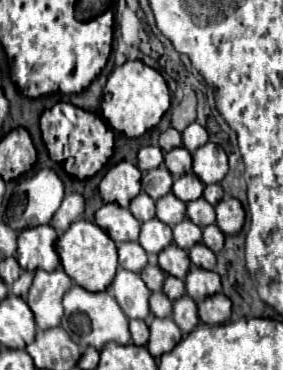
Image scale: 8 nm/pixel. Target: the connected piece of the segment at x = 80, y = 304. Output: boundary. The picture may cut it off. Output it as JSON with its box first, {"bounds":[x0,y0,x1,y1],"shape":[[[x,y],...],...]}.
{"bounds":[62,286,130,350],"shape":[[[72,286],[64,294],[64,318],[62,328],[68,332],[68,336],[78,346],[92,346],[96,350],[102,350],[106,342],[118,342],[118,344],[130,344],[130,332],[128,332],[128,318],[124,316],[122,308],[118,306],[116,298],[108,292],[88,292],[82,286]]]}

